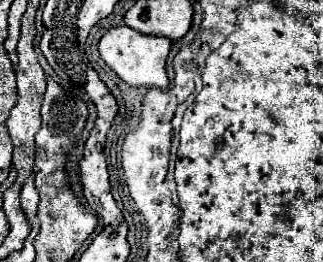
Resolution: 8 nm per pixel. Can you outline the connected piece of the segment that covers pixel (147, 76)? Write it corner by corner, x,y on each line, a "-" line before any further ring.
117,26
105,32
105,36
99,40
99,54
105,60
105,64
129,86
157,86
167,88
169,78
165,70
165,60
171,50
169,38
153,38
145,36
133,28

